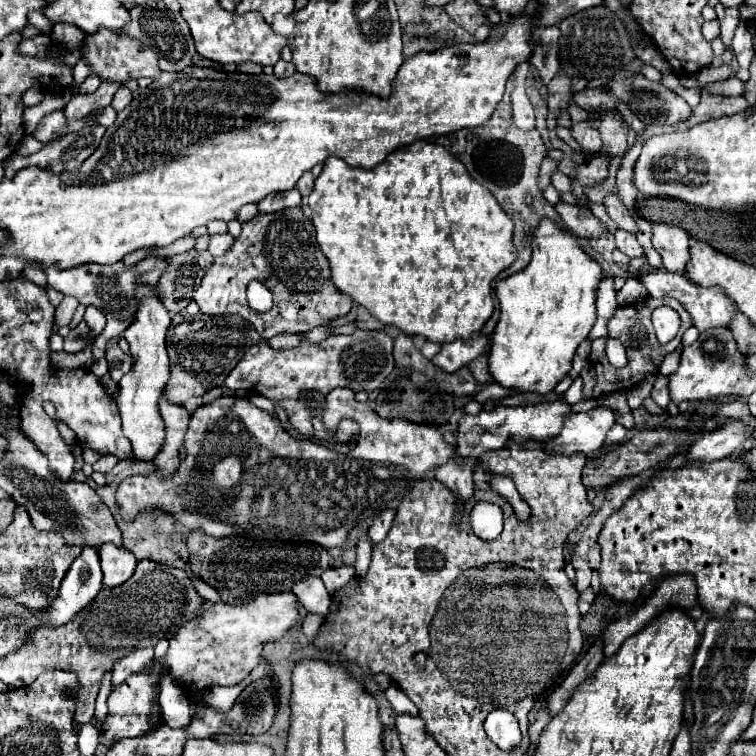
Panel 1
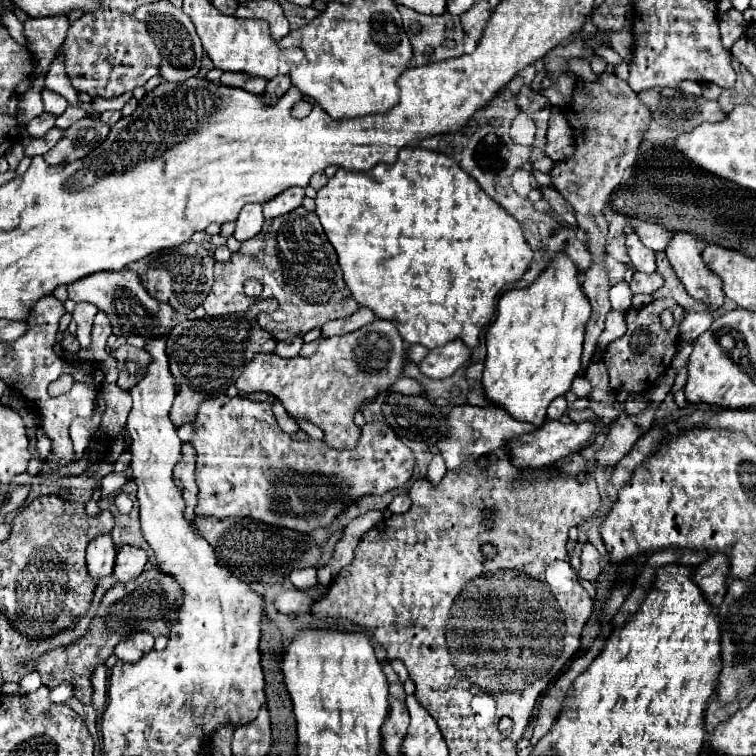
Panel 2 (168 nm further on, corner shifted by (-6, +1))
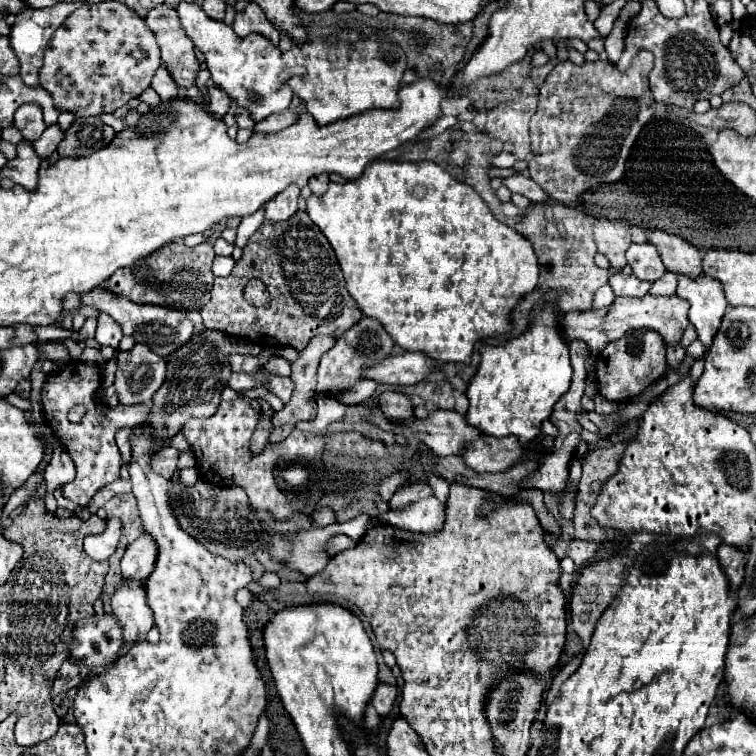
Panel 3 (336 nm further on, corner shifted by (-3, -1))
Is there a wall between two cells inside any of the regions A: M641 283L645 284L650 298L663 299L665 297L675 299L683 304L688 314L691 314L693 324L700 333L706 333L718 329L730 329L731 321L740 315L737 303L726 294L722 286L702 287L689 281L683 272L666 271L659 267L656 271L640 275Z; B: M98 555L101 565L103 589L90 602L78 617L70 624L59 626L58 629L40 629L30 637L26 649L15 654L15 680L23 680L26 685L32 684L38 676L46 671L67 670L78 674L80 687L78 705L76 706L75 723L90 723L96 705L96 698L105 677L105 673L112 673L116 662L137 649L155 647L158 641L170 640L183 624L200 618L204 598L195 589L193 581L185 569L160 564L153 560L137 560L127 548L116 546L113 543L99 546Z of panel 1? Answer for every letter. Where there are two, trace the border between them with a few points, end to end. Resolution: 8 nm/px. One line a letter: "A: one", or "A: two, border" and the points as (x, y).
A: one
B: two, border (138, 560), (134, 570), (126, 580), (113, 587), (104, 587)

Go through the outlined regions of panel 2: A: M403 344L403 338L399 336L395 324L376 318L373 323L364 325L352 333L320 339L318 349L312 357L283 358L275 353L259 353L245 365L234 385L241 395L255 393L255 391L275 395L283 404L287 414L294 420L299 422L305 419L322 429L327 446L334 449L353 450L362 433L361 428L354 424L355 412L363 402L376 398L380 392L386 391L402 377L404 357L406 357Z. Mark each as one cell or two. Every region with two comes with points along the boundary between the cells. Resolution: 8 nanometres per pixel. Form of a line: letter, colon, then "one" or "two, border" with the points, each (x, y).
A: one

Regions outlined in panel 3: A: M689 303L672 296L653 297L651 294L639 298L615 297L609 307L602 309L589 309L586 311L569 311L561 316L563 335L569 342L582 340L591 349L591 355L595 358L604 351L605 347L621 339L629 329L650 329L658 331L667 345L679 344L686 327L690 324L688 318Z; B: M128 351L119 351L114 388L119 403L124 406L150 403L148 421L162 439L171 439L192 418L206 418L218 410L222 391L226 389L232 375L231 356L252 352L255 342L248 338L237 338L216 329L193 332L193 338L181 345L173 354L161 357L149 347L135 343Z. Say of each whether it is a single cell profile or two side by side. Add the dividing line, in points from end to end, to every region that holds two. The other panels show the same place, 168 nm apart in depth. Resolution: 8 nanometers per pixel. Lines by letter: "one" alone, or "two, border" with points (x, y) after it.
A: one
B: two, border (165, 358), (165, 377), (162, 384), (153, 394), (150, 402)

